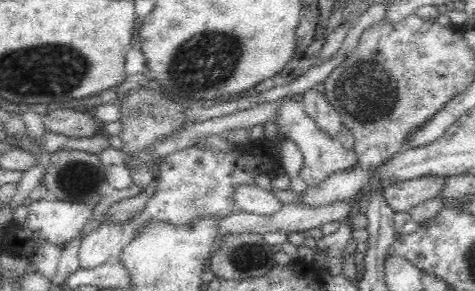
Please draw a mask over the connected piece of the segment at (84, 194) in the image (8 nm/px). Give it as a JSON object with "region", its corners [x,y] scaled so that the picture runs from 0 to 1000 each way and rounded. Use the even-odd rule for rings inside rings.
{"region":[[[162,515],[107,526],[93,584],[82,636],[99,653],[97,680],[147,694],[196,694],[206,677],[208,643],[221,625],[225,595],[202,526]]]}

